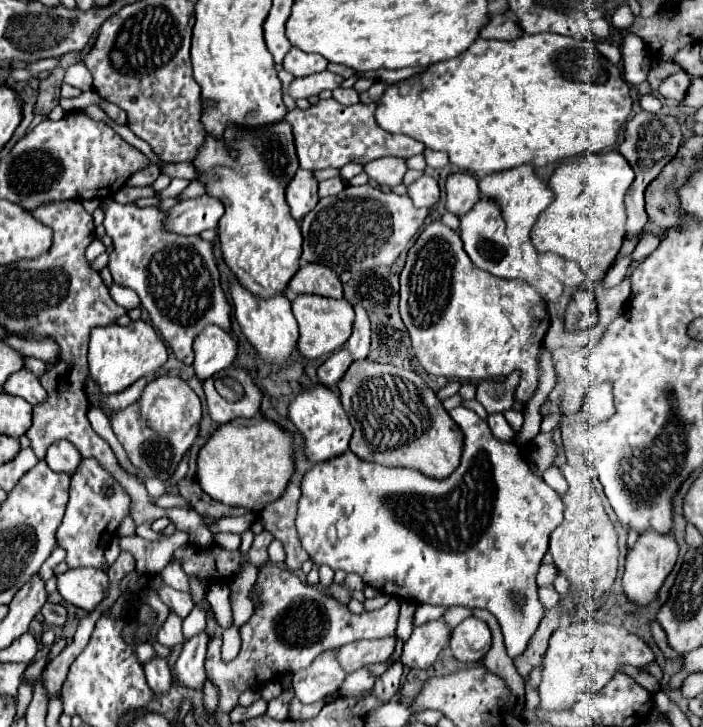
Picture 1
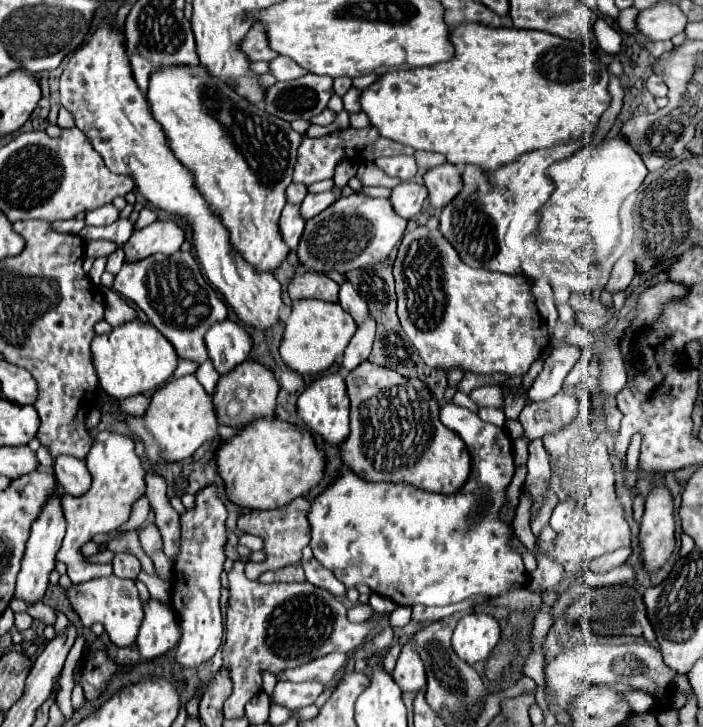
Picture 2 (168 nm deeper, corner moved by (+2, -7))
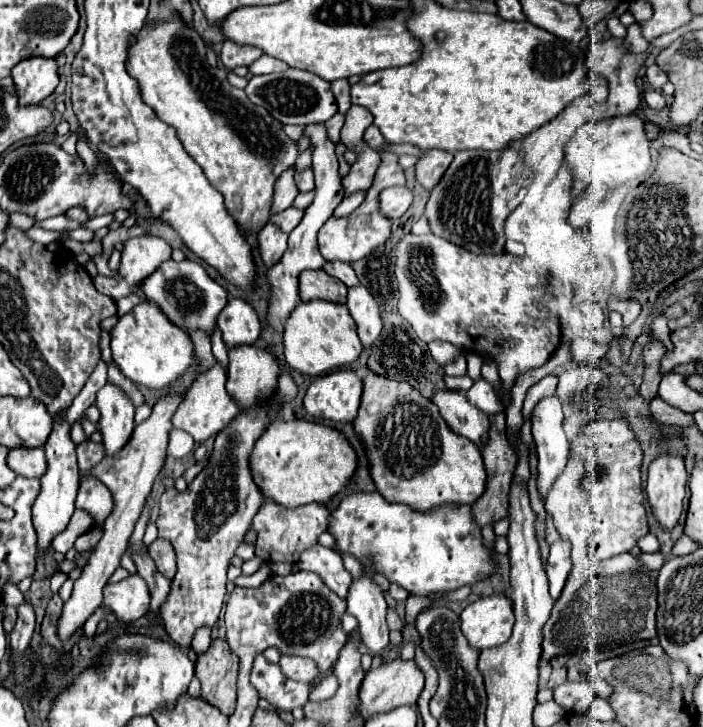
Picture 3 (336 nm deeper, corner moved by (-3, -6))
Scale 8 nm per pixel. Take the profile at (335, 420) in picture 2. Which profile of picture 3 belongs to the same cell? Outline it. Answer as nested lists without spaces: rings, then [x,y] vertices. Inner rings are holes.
[[[351,369],[331,371],[317,377],[303,399],[305,411],[315,419],[351,423],[361,399],[361,379]]]

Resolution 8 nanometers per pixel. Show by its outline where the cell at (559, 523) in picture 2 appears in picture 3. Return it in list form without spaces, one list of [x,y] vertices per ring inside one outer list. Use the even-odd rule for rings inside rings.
[[[557,539],[551,543],[551,553],[549,553],[549,567],[547,567],[547,577],[549,577],[549,593],[553,599],[557,599],[567,583],[567,577],[571,573],[571,559],[569,559],[571,545],[565,539]]]

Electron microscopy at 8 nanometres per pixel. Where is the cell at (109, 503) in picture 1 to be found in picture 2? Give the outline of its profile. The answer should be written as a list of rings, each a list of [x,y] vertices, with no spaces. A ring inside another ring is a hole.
[[[108,430],[98,432],[88,452],[86,466],[92,474],[92,488],[84,496],[78,496],[78,498],[70,494],[62,496],[68,530],[62,540],[62,548],[56,554],[56,560],[68,566],[68,576],[74,584],[112,574],[112,566],[100,566],[100,564],[86,562],[84,560],[86,556],[80,550],[76,550],[76,546],[82,546],[84,542],[92,540],[92,536],[98,532],[114,532],[118,526],[122,526],[130,518],[132,502],[144,496],[144,490],[146,490],[144,468],[140,464],[140,458],[134,454],[134,442],[126,438],[124,434],[116,434]]]

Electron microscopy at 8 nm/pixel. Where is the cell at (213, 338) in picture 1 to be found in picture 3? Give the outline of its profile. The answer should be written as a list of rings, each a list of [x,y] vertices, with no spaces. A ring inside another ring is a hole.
[[[231,299],[219,313],[217,327],[221,329],[223,343],[227,349],[241,345],[255,345],[261,335],[261,323],[249,303],[243,299]]]

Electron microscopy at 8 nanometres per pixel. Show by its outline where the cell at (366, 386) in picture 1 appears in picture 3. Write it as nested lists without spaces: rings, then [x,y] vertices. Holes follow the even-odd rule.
[[[369,371],[363,379],[363,395],[361,395],[361,407],[359,407],[359,421],[355,417],[353,421],[355,433],[363,441],[367,449],[367,461],[369,461],[369,473],[377,487],[377,491],[391,503],[407,503],[409,507],[415,507],[417,511],[427,511],[431,507],[443,505],[443,503],[475,503],[485,487],[485,467],[481,451],[469,441],[451,431],[443,417],[439,415],[439,409],[435,403],[421,395],[415,387],[411,387],[407,381],[389,379],[383,375],[377,375],[375,371]]]

